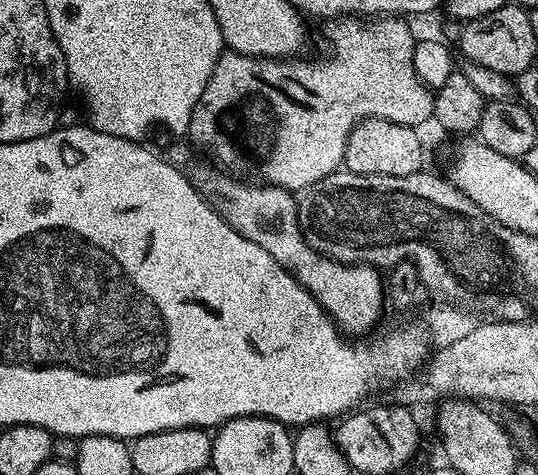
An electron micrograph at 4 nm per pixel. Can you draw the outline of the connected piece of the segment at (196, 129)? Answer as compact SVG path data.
M349 16L338 21L339 24L331 32L331 53L323 56L320 60L299 60L300 58L272 58L269 56L250 56L240 52L224 51L219 57L217 66L205 86L205 94L197 102L197 106L191 115L191 121L186 130L186 135L191 136L191 140L199 148L204 148L212 156L214 163L220 169L228 173L238 173L238 168L243 172L248 172L248 177L254 178L258 183L272 188L285 188L292 194L302 193L311 187L318 180L324 180L329 174L340 171L344 167L343 159L345 158L345 148L347 139L355 125L360 124L363 120L372 120L381 118L389 122L398 124L409 124L420 126L434 117L434 102L436 93L421 82L417 76L417 70L413 70L413 50L417 43L416 37L411 37L411 28L406 19L398 16L381 16L378 18L360 18Z

